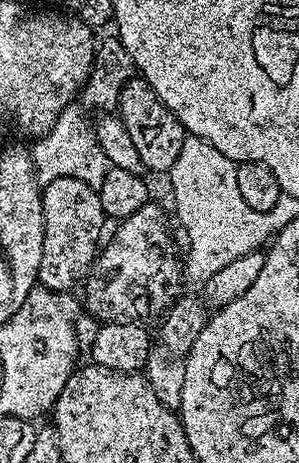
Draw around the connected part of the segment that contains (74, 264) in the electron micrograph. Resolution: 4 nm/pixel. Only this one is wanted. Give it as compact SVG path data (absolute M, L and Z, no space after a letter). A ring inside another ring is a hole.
M53 179L53 183L42 186L43 194L43 218L45 219L45 247L41 255L41 267L39 268L39 281L42 288L62 289L64 291L74 290L75 284L82 282L91 271L97 250L100 248L99 236L103 233L103 208L97 190L81 183L81 179Z

